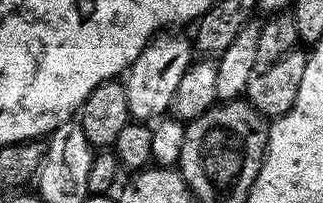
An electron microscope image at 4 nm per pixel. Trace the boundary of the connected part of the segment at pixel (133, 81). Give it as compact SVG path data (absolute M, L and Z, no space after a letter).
M166 31L155 37L144 47L144 51L140 51L124 74L128 111L135 122L157 122L169 110L176 86L180 84L180 79L184 79L184 71L192 64L191 38L181 37L178 33L181 32Z

